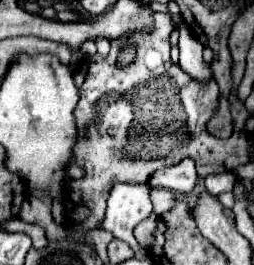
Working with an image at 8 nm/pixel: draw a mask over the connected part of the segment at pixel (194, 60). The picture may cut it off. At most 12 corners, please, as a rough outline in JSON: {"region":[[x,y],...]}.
{"region":[[179,25],[179,67],[195,81],[213,79],[203,61],[203,45],[191,29]]}

